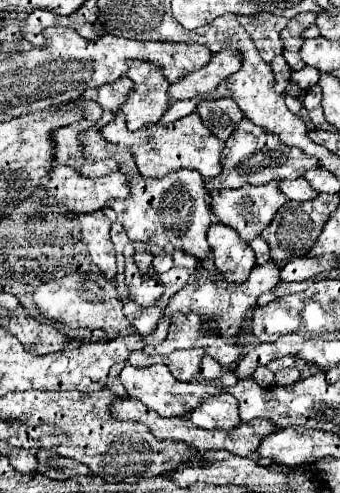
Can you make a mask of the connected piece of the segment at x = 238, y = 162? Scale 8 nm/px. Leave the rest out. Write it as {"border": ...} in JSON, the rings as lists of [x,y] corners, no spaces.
{"border":[[[243,120],[237,124],[233,136],[225,142],[221,160],[223,160],[223,172],[205,184],[207,194],[213,194],[215,190],[233,190],[233,188],[239,188],[245,184],[259,186],[259,184],[283,180],[283,178],[295,180],[295,178],[303,176],[307,170],[317,166],[315,158],[307,156],[299,148],[291,148],[291,146],[281,144],[275,134],[265,132],[263,128],[255,126],[249,120]]]}

